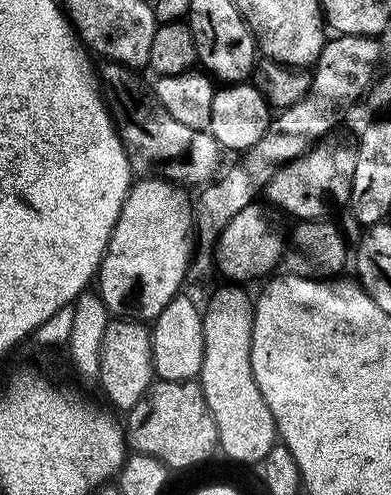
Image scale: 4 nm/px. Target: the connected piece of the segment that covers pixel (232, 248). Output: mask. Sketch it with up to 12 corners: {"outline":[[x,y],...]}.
{"outline":[[262,203],[232,215],[213,247],[227,282],[266,279],[288,241]]}

